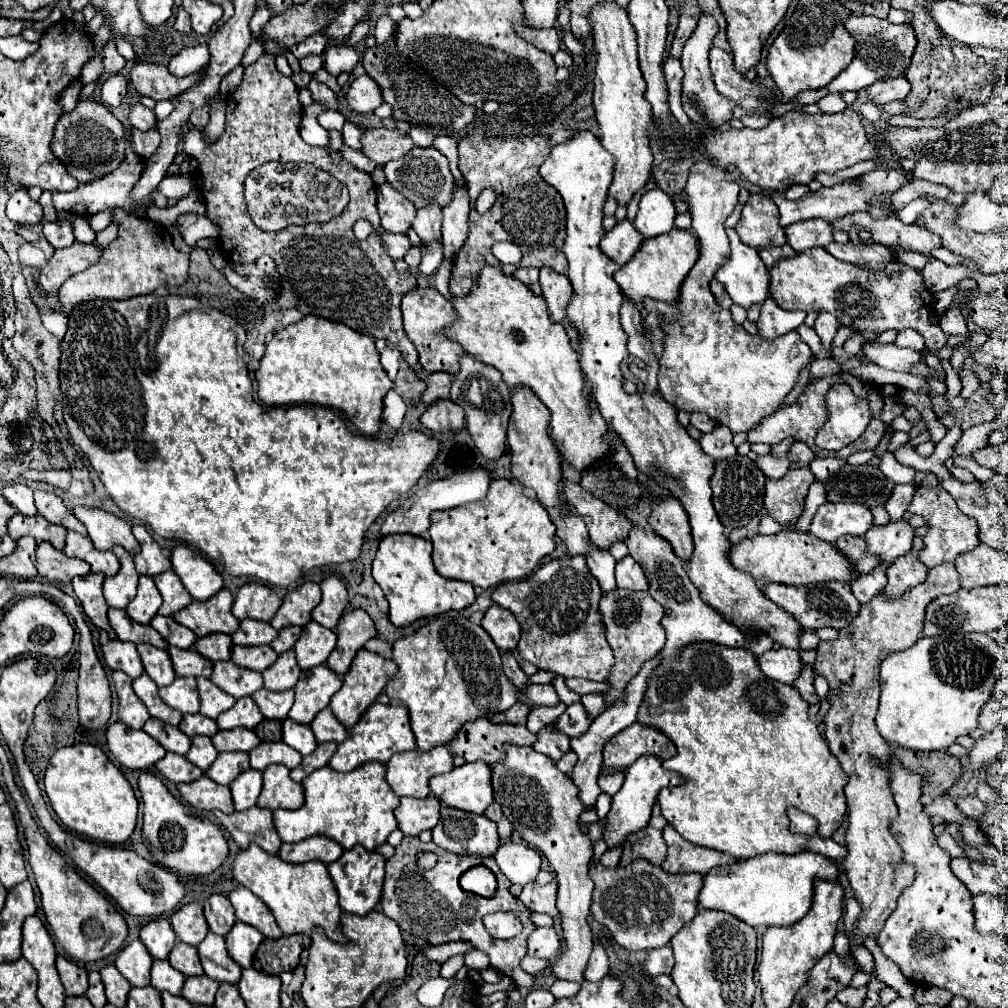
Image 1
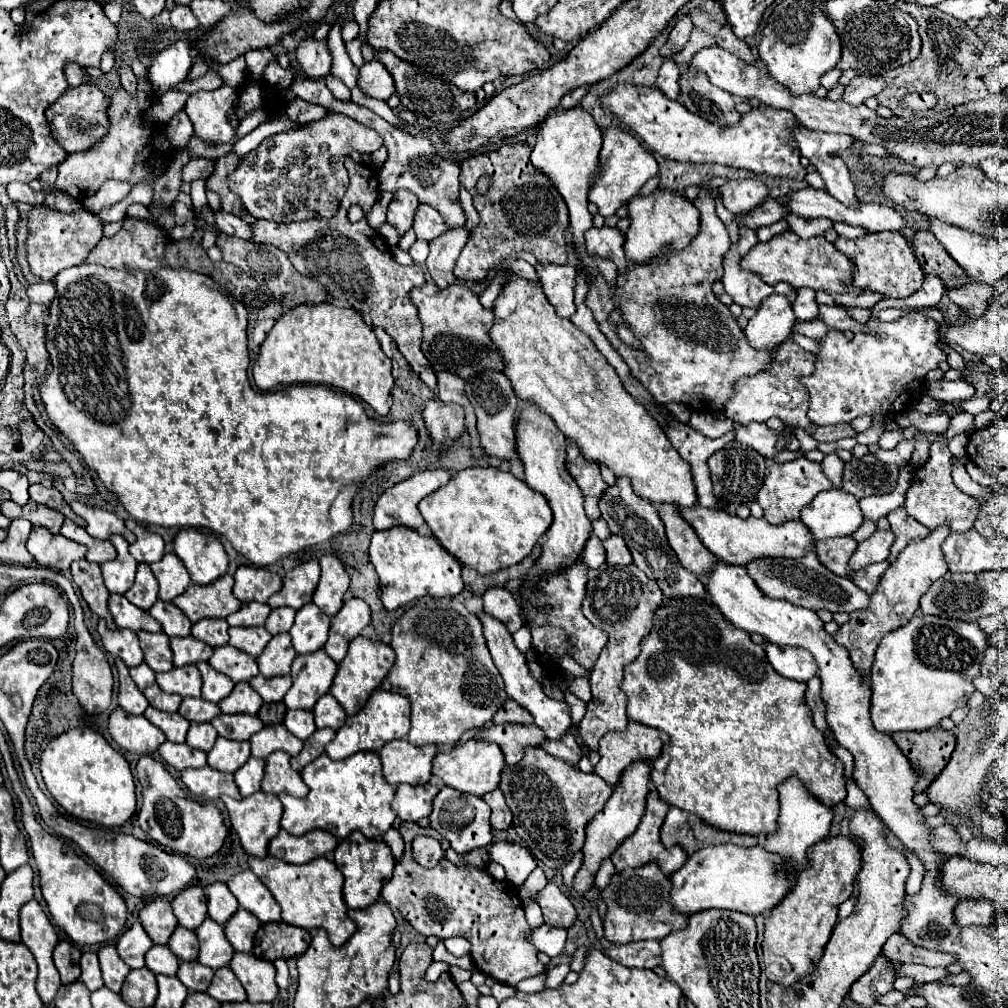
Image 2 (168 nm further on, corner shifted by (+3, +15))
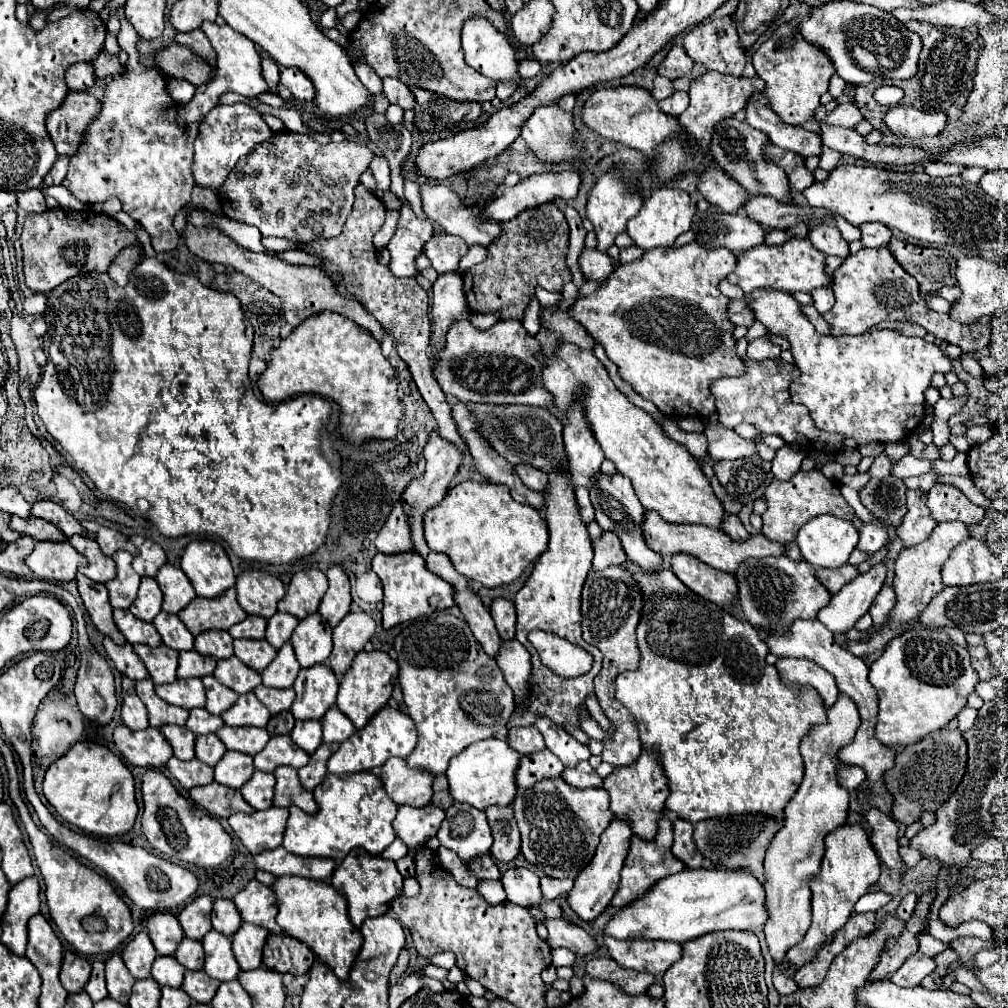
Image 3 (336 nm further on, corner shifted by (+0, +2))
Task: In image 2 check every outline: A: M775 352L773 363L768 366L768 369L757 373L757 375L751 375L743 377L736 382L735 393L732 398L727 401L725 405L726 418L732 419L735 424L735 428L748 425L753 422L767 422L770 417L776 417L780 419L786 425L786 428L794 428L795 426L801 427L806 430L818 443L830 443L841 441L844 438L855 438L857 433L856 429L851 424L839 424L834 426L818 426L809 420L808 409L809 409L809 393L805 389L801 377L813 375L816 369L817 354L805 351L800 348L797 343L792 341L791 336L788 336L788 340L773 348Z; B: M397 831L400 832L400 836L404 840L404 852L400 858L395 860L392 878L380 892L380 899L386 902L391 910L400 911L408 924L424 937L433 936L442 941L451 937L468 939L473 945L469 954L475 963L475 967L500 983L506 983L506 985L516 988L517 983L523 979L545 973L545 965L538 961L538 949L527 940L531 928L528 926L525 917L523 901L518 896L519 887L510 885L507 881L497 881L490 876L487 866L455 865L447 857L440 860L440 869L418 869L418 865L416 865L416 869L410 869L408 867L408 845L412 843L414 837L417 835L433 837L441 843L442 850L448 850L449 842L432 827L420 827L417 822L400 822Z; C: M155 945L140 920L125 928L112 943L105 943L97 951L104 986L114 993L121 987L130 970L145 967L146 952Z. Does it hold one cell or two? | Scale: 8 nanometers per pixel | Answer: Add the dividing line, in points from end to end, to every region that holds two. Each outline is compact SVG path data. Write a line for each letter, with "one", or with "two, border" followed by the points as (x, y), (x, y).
A: one
B: one
C: two, border (114, 942), (117, 954), (130, 969)

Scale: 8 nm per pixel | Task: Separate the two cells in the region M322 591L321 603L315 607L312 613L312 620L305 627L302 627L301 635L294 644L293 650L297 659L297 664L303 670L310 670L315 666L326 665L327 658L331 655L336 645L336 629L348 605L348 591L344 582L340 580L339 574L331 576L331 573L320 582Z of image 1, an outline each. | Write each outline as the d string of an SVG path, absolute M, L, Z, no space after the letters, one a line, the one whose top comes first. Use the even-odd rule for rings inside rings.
M329 573L320 582L320 588L322 591L321 603L313 610L312 619L321 624L321 626L336 631L339 620L341 619L342 614L344 614L345 607L348 605L347 587L344 582L340 580L339 574L336 573L336 576L331 576L331 573Z
M313 619L309 621L305 627L302 627L301 635L293 648L301 671L326 665L327 658L335 648L336 641L336 631L321 626Z

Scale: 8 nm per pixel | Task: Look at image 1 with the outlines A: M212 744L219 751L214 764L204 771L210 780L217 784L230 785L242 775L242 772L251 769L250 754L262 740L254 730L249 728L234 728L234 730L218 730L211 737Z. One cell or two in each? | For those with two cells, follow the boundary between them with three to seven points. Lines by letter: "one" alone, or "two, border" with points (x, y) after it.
A: two, border (219, 753), (221, 751), (245, 751), (247, 753)

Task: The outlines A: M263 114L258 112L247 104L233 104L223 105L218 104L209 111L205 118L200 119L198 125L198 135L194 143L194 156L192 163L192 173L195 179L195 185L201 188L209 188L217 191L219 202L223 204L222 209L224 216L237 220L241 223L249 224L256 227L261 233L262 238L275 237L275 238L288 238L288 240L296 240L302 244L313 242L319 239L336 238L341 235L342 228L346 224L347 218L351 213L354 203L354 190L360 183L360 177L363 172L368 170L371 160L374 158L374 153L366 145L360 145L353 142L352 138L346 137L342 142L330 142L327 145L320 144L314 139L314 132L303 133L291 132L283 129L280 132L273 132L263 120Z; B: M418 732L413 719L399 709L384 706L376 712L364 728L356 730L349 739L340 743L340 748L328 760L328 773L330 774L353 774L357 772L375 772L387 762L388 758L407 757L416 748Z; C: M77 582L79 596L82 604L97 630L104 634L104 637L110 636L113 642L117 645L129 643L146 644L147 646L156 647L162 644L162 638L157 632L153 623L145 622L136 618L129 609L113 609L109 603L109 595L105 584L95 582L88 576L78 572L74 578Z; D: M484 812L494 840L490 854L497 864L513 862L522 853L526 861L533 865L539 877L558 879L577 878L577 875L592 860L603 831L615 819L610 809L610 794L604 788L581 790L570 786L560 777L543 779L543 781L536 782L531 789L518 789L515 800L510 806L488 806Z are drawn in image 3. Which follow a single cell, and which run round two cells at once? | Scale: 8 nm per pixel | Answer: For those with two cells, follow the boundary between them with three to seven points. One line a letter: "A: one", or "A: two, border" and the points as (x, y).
A: two, border (274, 132), (249, 153), (243, 155), (226, 175), (222, 185), (216, 190)
B: one
C: two, border (114, 609), (111, 614), (112, 619), (116, 628), (127, 642)
D: two, border (510, 806), (519, 830), (521, 852)

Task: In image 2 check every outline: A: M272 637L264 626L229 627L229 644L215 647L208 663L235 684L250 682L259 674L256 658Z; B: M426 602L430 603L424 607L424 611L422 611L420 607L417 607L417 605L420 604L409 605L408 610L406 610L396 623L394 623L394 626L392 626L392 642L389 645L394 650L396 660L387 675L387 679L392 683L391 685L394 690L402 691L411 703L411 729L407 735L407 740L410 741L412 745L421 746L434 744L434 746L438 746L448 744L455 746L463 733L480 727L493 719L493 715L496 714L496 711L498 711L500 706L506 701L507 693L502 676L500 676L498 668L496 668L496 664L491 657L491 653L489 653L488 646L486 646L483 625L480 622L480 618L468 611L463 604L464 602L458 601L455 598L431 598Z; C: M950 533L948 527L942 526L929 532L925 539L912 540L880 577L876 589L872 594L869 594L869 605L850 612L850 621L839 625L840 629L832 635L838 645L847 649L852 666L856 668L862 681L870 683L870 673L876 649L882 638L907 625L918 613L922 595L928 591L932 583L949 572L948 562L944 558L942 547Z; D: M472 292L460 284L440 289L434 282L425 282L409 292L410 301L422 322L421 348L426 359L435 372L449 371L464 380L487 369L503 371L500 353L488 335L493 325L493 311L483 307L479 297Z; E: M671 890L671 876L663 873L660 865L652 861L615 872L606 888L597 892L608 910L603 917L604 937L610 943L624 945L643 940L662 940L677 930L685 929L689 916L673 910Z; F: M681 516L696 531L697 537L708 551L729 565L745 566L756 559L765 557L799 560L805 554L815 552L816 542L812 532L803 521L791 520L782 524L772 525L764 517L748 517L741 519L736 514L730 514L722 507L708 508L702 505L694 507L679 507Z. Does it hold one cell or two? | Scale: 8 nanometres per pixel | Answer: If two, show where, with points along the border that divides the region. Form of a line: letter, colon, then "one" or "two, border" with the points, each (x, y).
A: two, border (229, 644), (248, 652), (255, 658)
B: one
C: one
D: one
E: one
F: one

